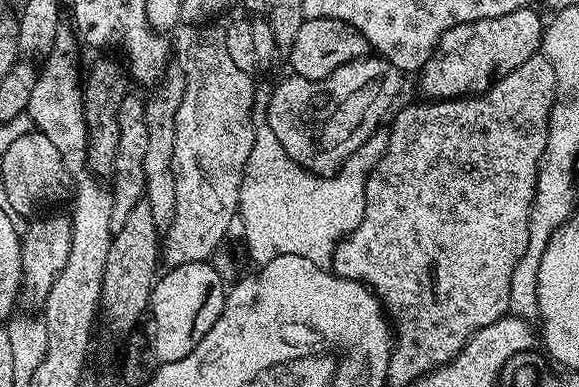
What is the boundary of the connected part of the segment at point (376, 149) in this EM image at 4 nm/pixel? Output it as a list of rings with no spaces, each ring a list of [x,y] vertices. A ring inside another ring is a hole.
[[[259,82],[254,90],[253,109],[251,110],[251,119],[254,126],[253,146],[249,152],[249,158],[246,160],[245,172],[242,173],[241,189],[238,192],[239,206],[239,225],[241,224],[245,234],[245,242],[250,256],[256,261],[256,265],[263,265],[269,260],[279,255],[297,255],[305,256],[305,260],[313,260],[315,266],[324,268],[330,267],[331,257],[335,251],[335,246],[342,238],[352,234],[361,224],[363,213],[365,212],[365,188],[367,187],[367,178],[377,168],[381,156],[389,148],[390,129],[380,128],[375,130],[343,162],[342,166],[330,176],[320,176],[306,170],[305,167],[297,165],[290,156],[281,147],[281,142],[273,133],[273,128],[269,128],[267,123],[267,109],[269,100],[272,98],[274,85],[267,82]]]

